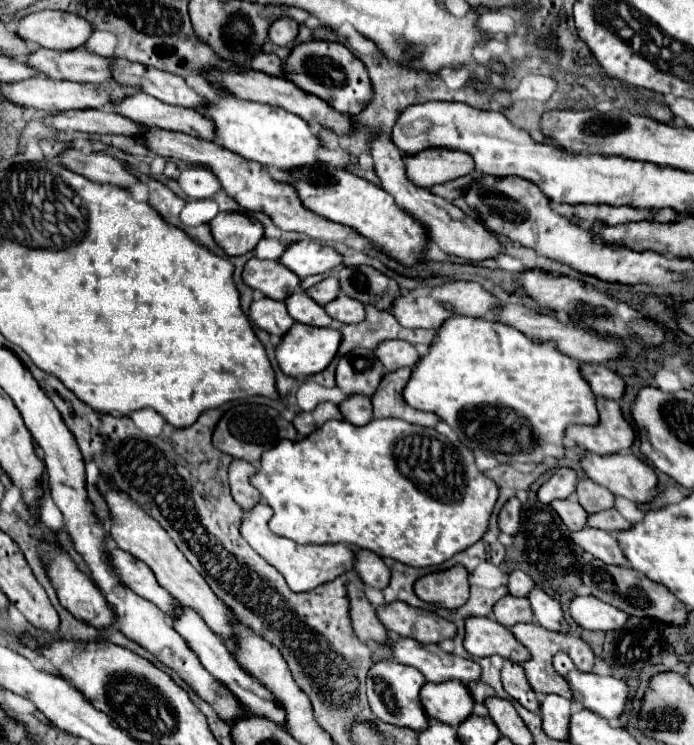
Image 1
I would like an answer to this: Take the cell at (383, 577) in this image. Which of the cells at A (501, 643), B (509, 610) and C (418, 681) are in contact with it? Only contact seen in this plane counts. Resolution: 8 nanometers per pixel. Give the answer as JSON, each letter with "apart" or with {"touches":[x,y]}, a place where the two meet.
{"A":"apart","B":"apart","C":"apart"}

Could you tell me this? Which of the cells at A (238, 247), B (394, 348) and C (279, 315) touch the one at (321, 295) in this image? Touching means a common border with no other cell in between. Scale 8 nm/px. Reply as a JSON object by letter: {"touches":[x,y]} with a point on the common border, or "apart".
{"A":"apart","B":"apart","C":"apart"}

